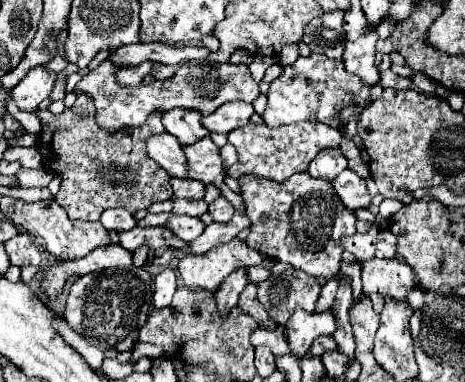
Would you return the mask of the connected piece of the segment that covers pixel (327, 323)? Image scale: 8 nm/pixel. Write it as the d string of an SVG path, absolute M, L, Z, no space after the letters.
M296 308L284 328L286 328L286 342L290 346L290 354L302 358L308 352L314 338L334 332L336 322L332 312L308 314L302 308Z

